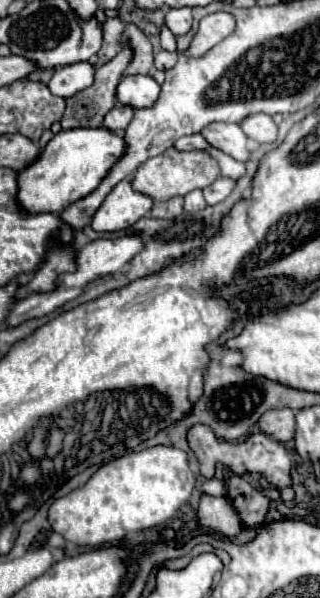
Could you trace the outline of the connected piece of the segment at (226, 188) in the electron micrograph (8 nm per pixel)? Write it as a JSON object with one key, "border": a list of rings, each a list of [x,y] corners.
{"border":[[[217,178],[211,186],[207,186],[207,188],[203,190],[203,196],[205,196],[207,204],[213,206],[213,204],[225,200],[225,198],[231,194],[233,186],[235,186],[235,180],[231,180],[231,178]]]}

